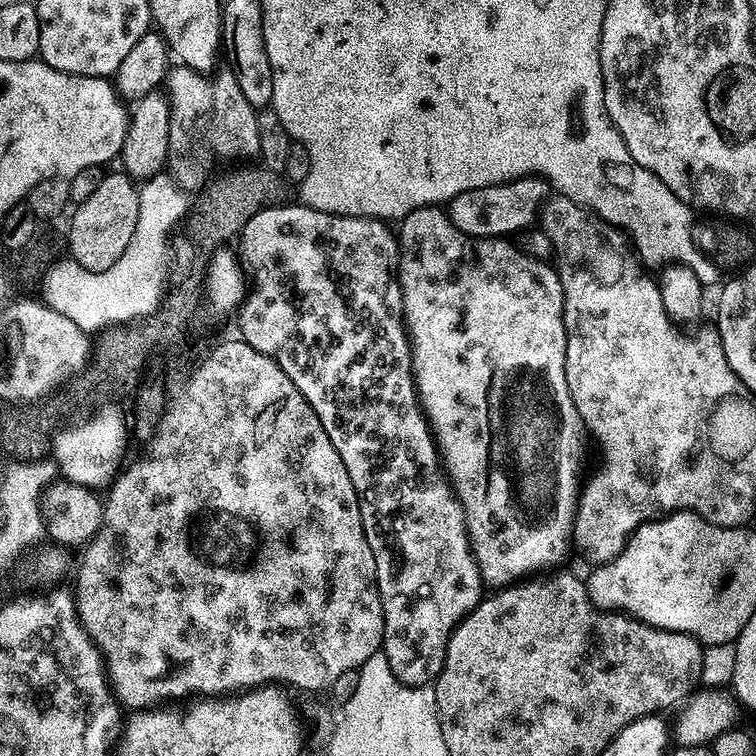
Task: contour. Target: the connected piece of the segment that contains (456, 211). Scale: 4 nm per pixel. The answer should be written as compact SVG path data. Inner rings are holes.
M521 176L508 184L495 184L482 190L466 190L453 200L447 201L448 217L467 236L487 236L489 238L512 238L537 223L542 209L549 199L550 188L543 179ZM549 191L549 192L548 192ZM516 232L516 233L515 233Z

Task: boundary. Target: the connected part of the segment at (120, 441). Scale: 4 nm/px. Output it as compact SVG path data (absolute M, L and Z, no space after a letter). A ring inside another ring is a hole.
M108 404L85 424L80 424L77 428L68 428L65 432L57 431L51 442L50 456L56 459L56 464L64 475L61 477L67 483L100 490L104 483L105 487L117 475L127 442L130 442L129 421L124 421L123 414L114 405Z

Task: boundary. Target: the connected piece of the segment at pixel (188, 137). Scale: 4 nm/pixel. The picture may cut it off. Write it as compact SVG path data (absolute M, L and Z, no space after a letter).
M172 66L167 71L170 138L166 172L188 194L199 193L220 166L216 164L223 160L252 162L260 154L256 129L257 109L252 108L246 98L242 98L231 71L224 70L212 85L204 80L207 79L192 68Z

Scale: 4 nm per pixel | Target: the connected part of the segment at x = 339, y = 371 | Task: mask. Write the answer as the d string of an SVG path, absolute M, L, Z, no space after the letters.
M285 202L279 208L267 208L246 222L243 232L238 237L238 244L244 247L243 259L249 269L256 268L256 281L251 281L250 291L245 295L242 309L239 311L239 335L254 350L266 354L298 386L298 390L310 402L314 414L322 422L326 434L330 434L330 442L334 442L334 450L338 450L338 458L342 458L342 466L346 466L346 474L350 474L350 482L354 482L356 497L360 503L362 526L366 530L366 542L370 542L370 554L374 554L376 567L376 589L382 602L384 615L384 642L382 651L394 678L398 682L408 684L412 688L428 686L435 681L444 668L444 654L448 649L448 639L456 625L480 603L482 599L482 581L476 559L472 557L472 546L468 542L466 520L463 505L449 481L442 478L442 464L438 459L438 444L416 394L416 381L412 375L412 345L404 323L404 299L398 279L400 267L400 241L397 233L392 232L387 223L370 216L335 216L329 212L319 212L307 208L302 202Z

